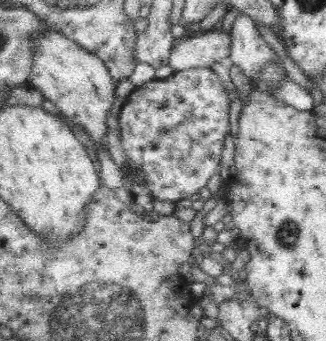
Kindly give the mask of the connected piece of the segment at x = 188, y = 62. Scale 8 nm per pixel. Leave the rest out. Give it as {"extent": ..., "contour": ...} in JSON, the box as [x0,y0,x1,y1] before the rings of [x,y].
{"extent":[169,30,231,72],"contour":[[[224,30],[188,34],[177,40],[169,57],[169,66],[174,72],[192,68],[210,68],[216,62],[225,62],[230,53],[231,37]]]}

